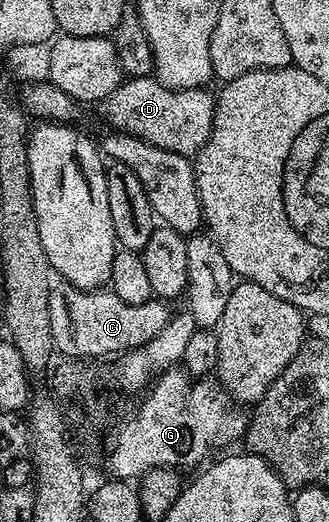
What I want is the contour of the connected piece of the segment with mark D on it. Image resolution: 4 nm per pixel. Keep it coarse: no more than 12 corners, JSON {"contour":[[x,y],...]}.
{"contour":[[125,79],[102,102],[117,132],[195,157],[216,96]]}

